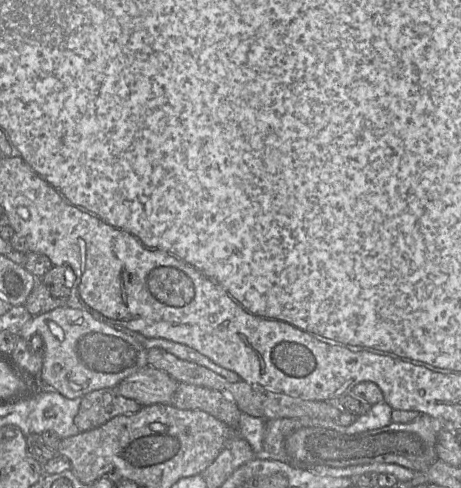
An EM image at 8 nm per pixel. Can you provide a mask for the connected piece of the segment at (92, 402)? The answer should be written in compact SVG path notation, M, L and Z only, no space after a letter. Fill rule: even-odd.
M115 388L95 390L81 398L74 424L80 432L86 432L102 426L116 416L134 414L141 407L137 401L119 395Z

